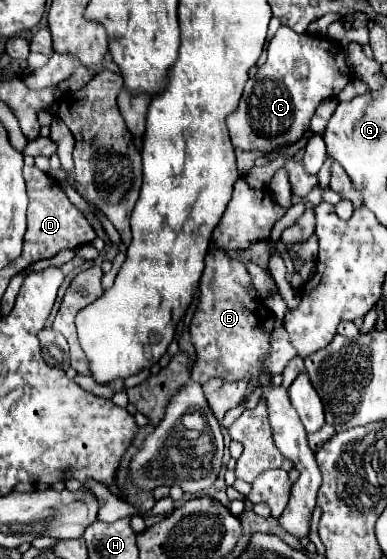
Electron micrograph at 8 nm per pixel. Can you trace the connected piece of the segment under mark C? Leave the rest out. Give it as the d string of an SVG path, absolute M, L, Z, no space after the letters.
M280 27L268 45L266 63L256 71L254 77L248 79L238 109L228 117L228 131L232 137L232 145L242 151L262 151L262 153L274 151L284 145L292 145L300 131L302 135L308 131L310 119L314 117L322 99L336 97L350 83L350 79L352 75L346 65L344 53L332 47L328 39L308 33L298 35L288 27Z

